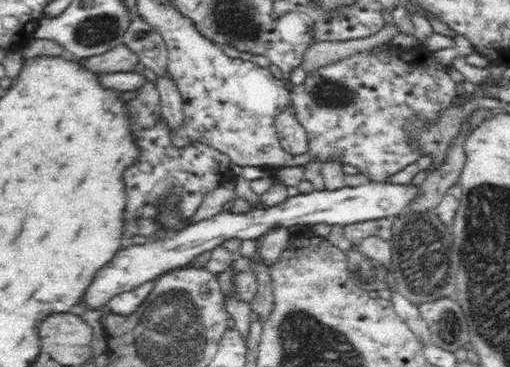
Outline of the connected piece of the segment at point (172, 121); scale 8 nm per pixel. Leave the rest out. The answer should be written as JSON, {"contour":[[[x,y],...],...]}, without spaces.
{"contour":[[[169,73],[158,77],[155,84],[158,92],[160,92],[160,118],[168,124],[171,135],[171,131],[176,131],[178,127],[182,127],[182,121],[184,121],[183,99]]]}

